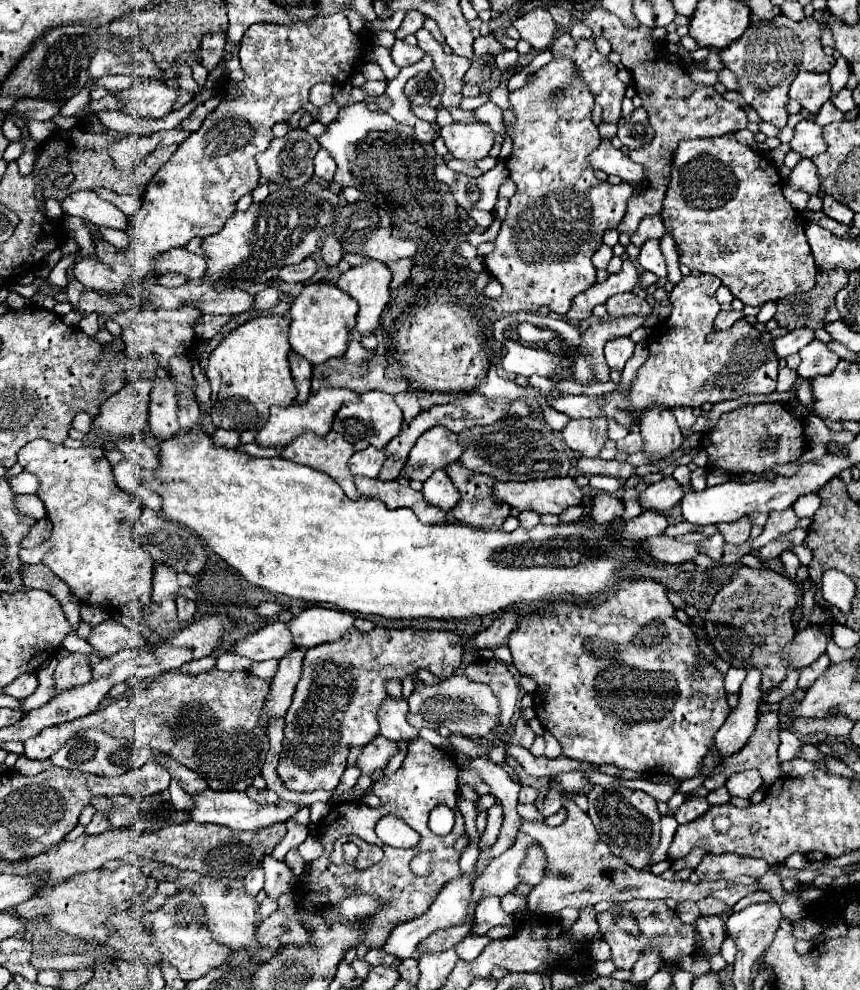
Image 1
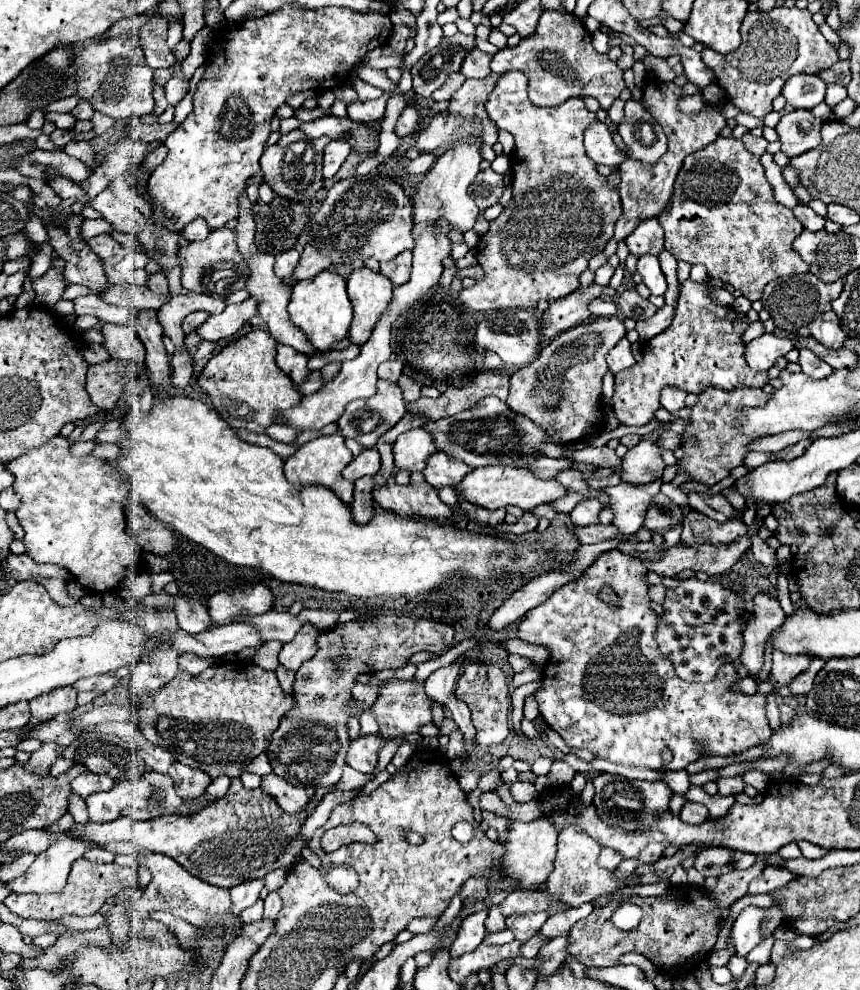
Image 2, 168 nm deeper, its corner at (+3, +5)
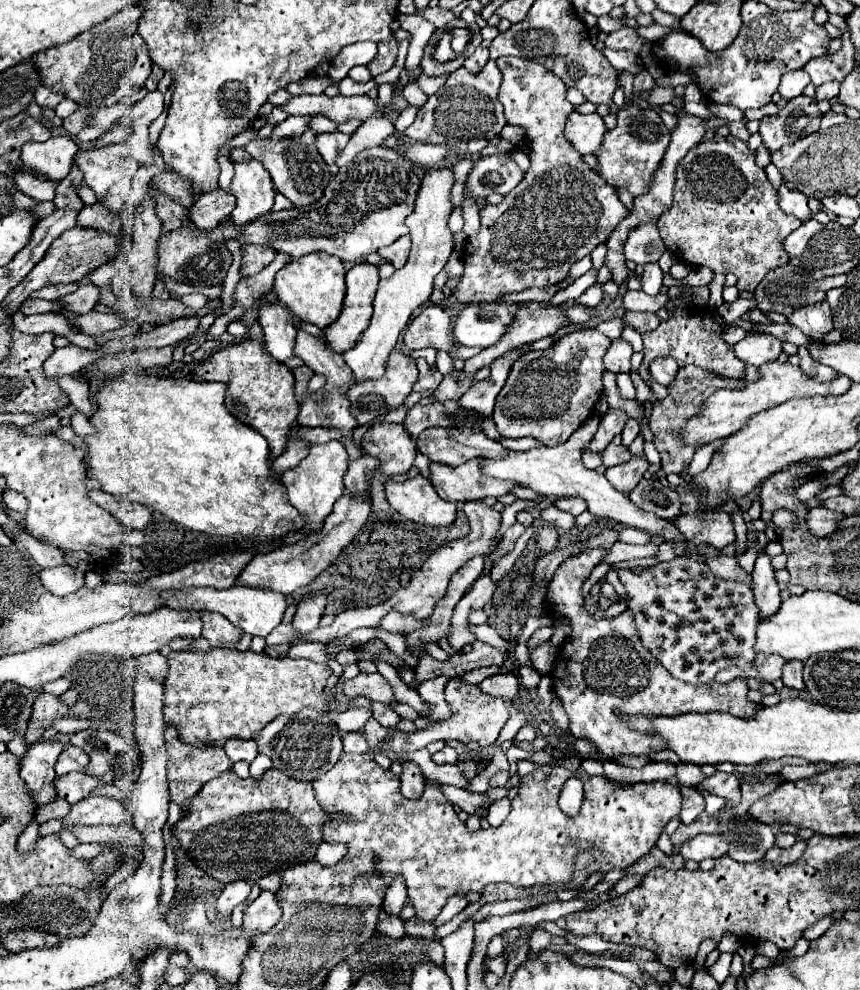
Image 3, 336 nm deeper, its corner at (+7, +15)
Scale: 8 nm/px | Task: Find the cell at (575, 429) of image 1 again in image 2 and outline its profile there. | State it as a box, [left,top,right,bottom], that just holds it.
[506,316,626,444]

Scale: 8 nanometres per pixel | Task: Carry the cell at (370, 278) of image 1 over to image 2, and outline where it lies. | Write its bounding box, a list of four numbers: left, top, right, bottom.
[348,268,392,346]

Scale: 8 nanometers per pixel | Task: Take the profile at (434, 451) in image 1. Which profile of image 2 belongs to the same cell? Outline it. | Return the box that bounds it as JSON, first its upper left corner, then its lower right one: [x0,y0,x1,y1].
[394,428,436,472]

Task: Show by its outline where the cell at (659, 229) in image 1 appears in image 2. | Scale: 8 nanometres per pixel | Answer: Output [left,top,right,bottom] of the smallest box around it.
[626,218,664,258]

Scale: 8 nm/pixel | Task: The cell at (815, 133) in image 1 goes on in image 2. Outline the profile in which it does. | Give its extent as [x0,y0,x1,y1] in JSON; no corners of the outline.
[776,110,822,158]

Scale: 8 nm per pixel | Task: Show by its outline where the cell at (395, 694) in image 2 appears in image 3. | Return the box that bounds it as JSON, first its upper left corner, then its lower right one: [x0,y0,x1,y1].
[332,672,396,706]

